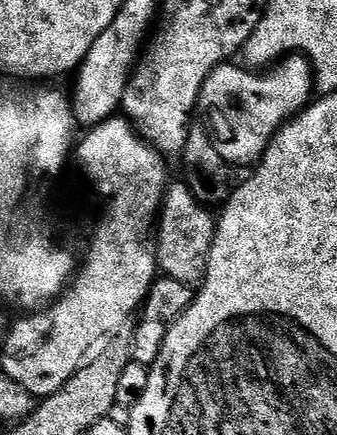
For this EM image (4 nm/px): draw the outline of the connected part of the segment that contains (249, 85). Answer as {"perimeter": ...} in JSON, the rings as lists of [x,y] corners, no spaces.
{"perimeter":[[[302,56],[281,59],[277,65],[265,71],[266,78],[261,78],[258,75],[261,73],[253,69],[241,70],[234,65],[217,66],[204,80],[202,94],[198,97],[200,118],[202,114],[201,121],[209,130],[220,156],[235,167],[249,167],[261,159],[275,134],[294,115],[301,114],[310,105],[316,87],[312,67]]]}

